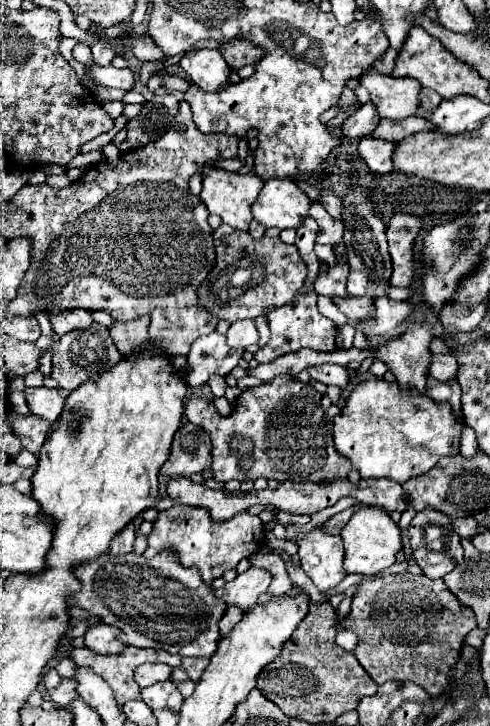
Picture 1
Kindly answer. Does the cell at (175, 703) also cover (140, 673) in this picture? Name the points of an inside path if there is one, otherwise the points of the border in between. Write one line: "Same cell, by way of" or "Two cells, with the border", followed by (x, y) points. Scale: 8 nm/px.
Two cells, with the border (142, 689), (152, 686), (157, 682), (170, 681)

